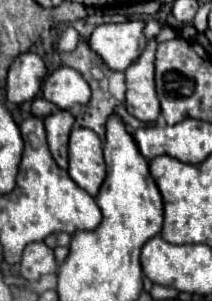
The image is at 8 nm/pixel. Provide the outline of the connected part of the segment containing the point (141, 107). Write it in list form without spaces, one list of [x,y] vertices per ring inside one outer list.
[[[150,39],[142,55],[124,71],[126,75],[126,109],[144,123],[160,117],[160,103],[154,89],[154,51],[156,41]]]

